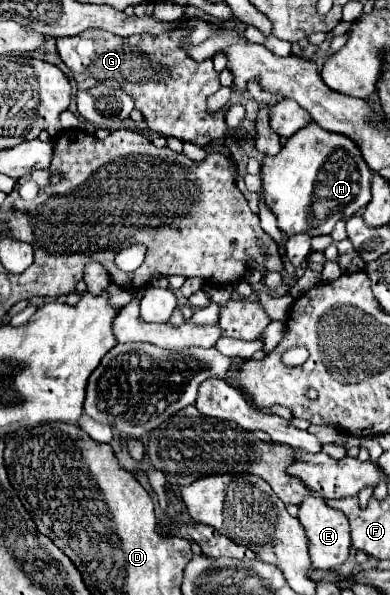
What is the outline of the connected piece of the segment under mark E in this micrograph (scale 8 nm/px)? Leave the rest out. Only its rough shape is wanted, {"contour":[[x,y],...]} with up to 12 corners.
{"contour":[[318,496],[298,520],[312,566],[338,570],[350,554],[350,526]]}

